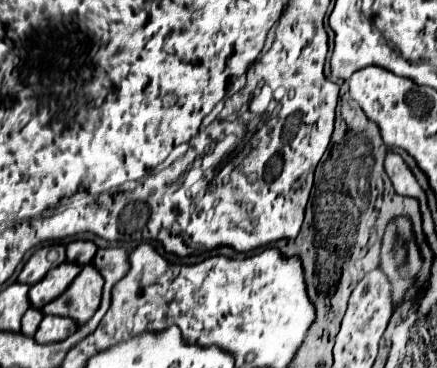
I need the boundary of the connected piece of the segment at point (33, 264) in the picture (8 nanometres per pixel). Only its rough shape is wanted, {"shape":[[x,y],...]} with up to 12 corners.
{"shape":[[63,244],[37,249],[17,281],[39,283],[65,261]]}

